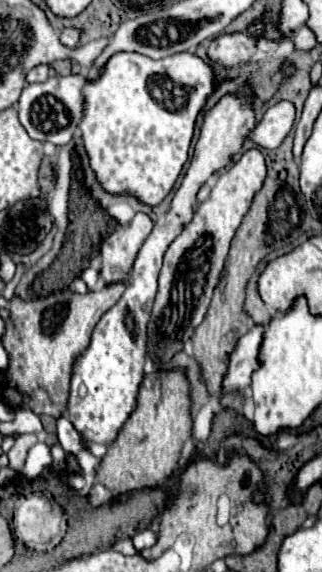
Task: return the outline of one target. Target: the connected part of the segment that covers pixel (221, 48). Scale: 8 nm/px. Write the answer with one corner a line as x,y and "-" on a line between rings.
255,23
249,27
247,33
229,33
219,35
211,41
207,49
207,57
213,63
219,63
223,67
235,67
241,63
247,63
255,53
255,37
261,35
265,27
261,23

